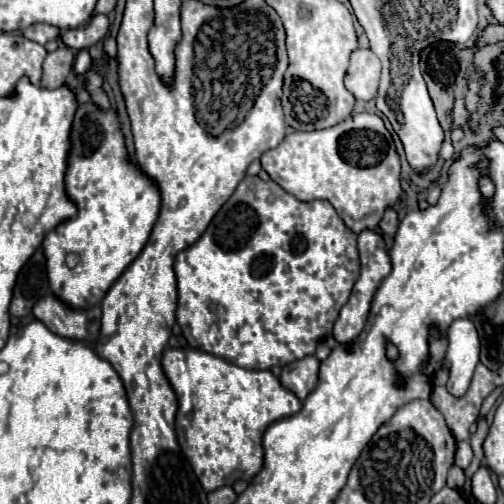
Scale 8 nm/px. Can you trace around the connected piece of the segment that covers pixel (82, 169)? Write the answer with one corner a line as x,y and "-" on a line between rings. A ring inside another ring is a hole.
92,101
78,105
70,129
64,189
78,207
76,233
70,235
64,247
46,247
46,273
58,299
66,299
70,307
88,309
104,299
110,285
138,257
160,213
158,185
130,161
122,123
114,109
102,111
-
70,253
80,255
74,269
66,265

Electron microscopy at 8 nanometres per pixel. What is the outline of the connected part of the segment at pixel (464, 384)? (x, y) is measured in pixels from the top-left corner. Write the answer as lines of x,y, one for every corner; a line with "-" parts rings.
470,317
456,319
448,329
448,353
446,363
450,367
450,379
446,383
446,389
454,397
462,397
468,387
474,373
474,367
478,365
478,351
480,351
480,339
476,333
476,327

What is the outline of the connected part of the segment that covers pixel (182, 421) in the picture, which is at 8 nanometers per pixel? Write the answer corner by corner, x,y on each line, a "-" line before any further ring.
166,349
162,357
162,367
170,385
178,395
178,413
176,413
176,433
182,453
190,461
198,481
204,491
214,491
222,485
232,485
238,479
250,481
262,469
262,435
266,427
282,417
294,415
302,409
300,399
282,387
278,377
272,371
256,371
238,367
222,357
210,355
202,349

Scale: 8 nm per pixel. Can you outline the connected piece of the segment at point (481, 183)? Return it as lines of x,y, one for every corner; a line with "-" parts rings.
482,175
478,179
478,189
480,189
482,199
492,199
492,195
494,195
494,181
490,179
490,175

